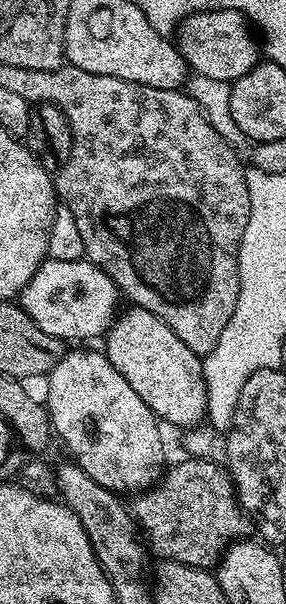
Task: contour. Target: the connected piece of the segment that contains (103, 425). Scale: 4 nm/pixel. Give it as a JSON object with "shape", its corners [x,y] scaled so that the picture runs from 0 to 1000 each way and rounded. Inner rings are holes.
{"shape":[[[231,579],[164,623],[171,642],[157,647],[154,672],[164,675],[164,694],[182,712],[227,732],[227,740],[245,747],[273,773],[287,773],[346,803],[413,816],[465,813],[490,816],[531,806],[570,785],[577,767],[577,740],[563,735],[563,707],[545,687],[430,631],[423,619],[388,604],[381,593],[350,579],[255,581]]]}

